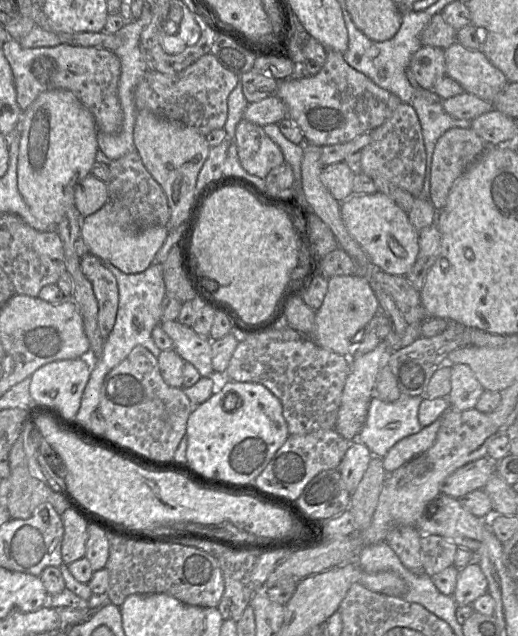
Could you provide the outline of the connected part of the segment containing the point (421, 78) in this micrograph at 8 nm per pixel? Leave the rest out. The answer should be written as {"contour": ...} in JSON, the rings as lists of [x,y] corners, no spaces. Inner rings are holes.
{"contour":[[[422,46],[410,59],[415,80],[425,90],[432,90],[437,80],[446,75],[444,49]]]}

